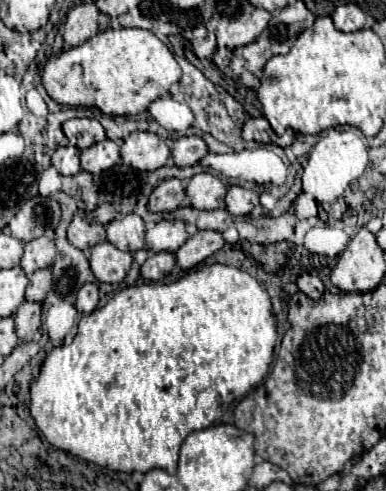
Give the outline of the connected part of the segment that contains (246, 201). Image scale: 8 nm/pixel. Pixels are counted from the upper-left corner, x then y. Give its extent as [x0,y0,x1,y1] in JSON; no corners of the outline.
[225,185,259,215]

